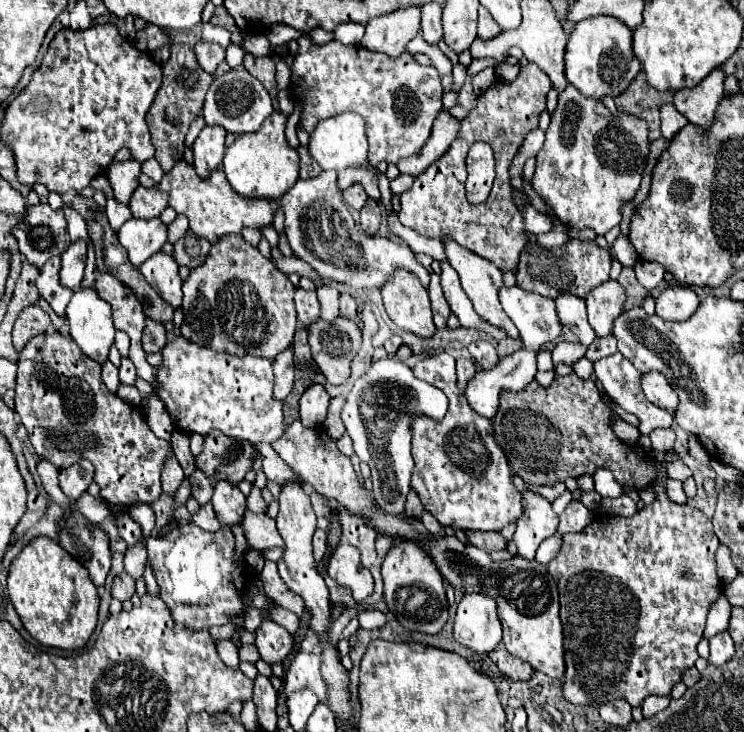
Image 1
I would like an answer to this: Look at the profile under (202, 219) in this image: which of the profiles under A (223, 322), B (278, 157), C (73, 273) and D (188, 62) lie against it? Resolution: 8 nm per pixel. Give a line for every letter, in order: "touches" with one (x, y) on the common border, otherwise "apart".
A: touches (225, 235)
B: touches (242, 194)
C: apart
D: touches (173, 165)

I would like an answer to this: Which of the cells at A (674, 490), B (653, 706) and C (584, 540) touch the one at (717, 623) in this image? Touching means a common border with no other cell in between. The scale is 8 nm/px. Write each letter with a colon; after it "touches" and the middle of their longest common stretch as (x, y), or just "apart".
A: apart
B: apart
C: touches (707, 613)

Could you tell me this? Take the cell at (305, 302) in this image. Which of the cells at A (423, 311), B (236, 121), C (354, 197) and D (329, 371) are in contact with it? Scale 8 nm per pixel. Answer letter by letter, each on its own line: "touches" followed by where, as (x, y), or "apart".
A: apart
B: apart
C: apart
D: touches (313, 323)

